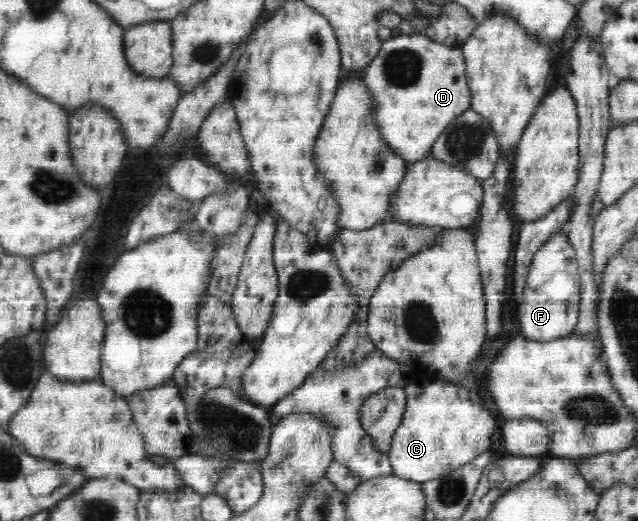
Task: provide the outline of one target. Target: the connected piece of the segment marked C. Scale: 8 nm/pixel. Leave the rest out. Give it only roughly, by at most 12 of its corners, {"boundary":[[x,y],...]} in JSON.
{"boundary":[[429,375],[403,389],[393,475],[447,475],[495,445],[476,388]]}

